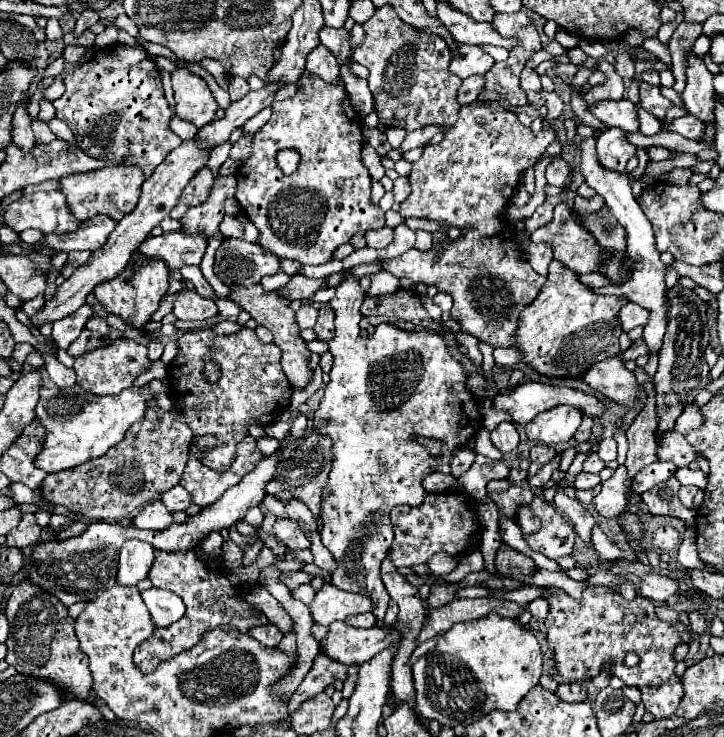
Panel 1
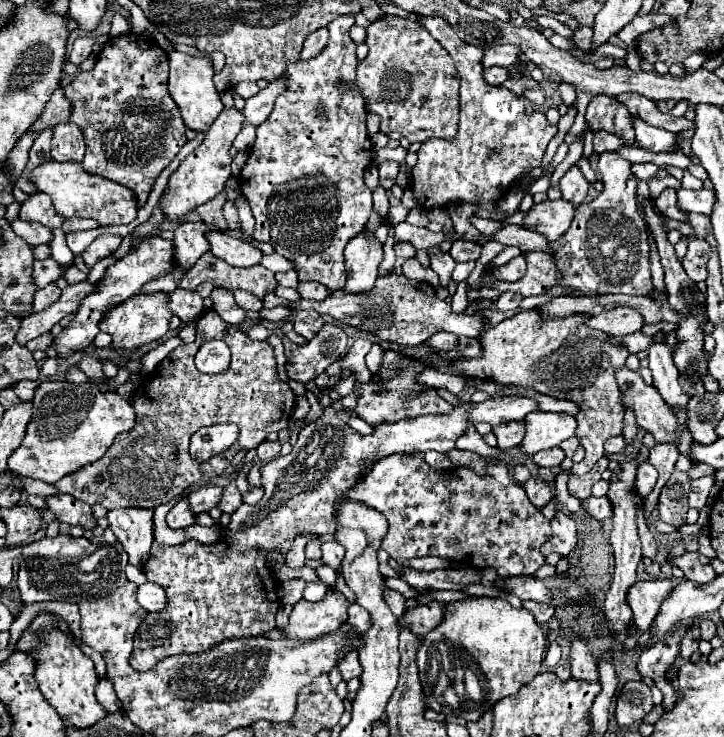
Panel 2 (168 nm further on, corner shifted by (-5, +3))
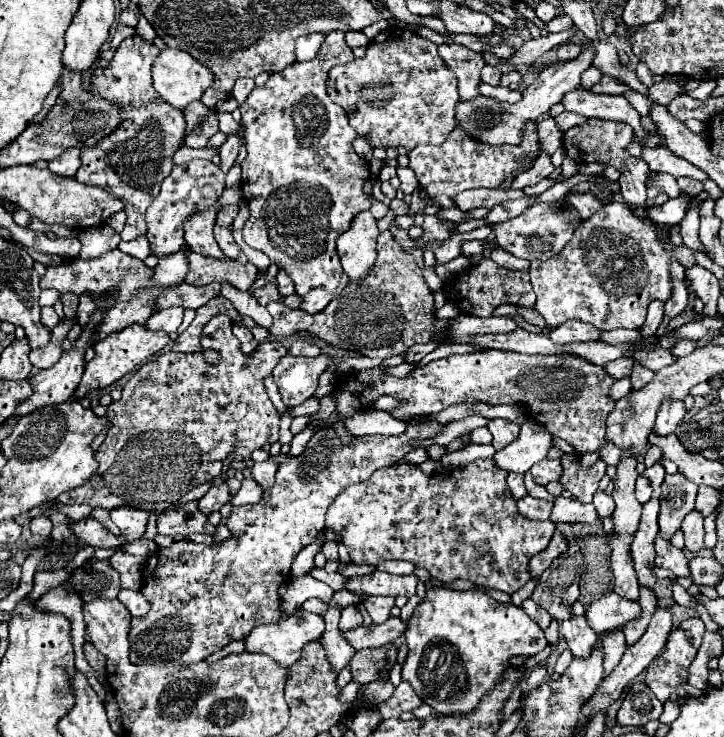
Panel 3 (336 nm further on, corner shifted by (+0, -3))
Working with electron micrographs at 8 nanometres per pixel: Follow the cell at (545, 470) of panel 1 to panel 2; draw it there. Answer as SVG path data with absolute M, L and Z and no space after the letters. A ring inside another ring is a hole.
M530 478L530 480L524 484L524 490L526 490L530 502L532 502L534 506L538 506L538 508L540 508L542 504L546 504L546 502L552 500L550 486L548 486L544 480L534 480L534 478Z

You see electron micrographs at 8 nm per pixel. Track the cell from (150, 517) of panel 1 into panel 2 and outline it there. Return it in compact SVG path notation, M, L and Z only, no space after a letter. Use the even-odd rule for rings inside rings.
M182 498L176 506L170 508L166 522L168 522L170 528L184 528L184 526L194 524L194 512L190 512L186 498Z

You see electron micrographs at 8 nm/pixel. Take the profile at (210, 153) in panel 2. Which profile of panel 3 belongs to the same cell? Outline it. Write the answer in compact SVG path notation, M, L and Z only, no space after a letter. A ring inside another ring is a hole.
M191 160L187 164L175 166L173 172L161 184L159 196L147 208L147 240L151 246L151 254L157 258L165 258L179 252L185 246L183 240L185 216L191 216L201 208L213 206L223 190L225 190L225 174L213 162Z

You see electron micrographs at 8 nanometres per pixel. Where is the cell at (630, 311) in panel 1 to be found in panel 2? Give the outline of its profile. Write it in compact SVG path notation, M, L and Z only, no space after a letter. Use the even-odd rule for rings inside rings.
M618 306L610 312L592 316L590 326L606 332L610 336L628 336L642 328L642 316L630 306Z

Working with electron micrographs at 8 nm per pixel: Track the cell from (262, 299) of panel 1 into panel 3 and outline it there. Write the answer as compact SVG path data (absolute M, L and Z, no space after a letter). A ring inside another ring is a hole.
M187 252L189 272L185 282L193 286L205 286L209 282L229 282L241 290L241 286L251 286L257 278L257 266L247 262L241 264L231 258L209 258L201 254Z

